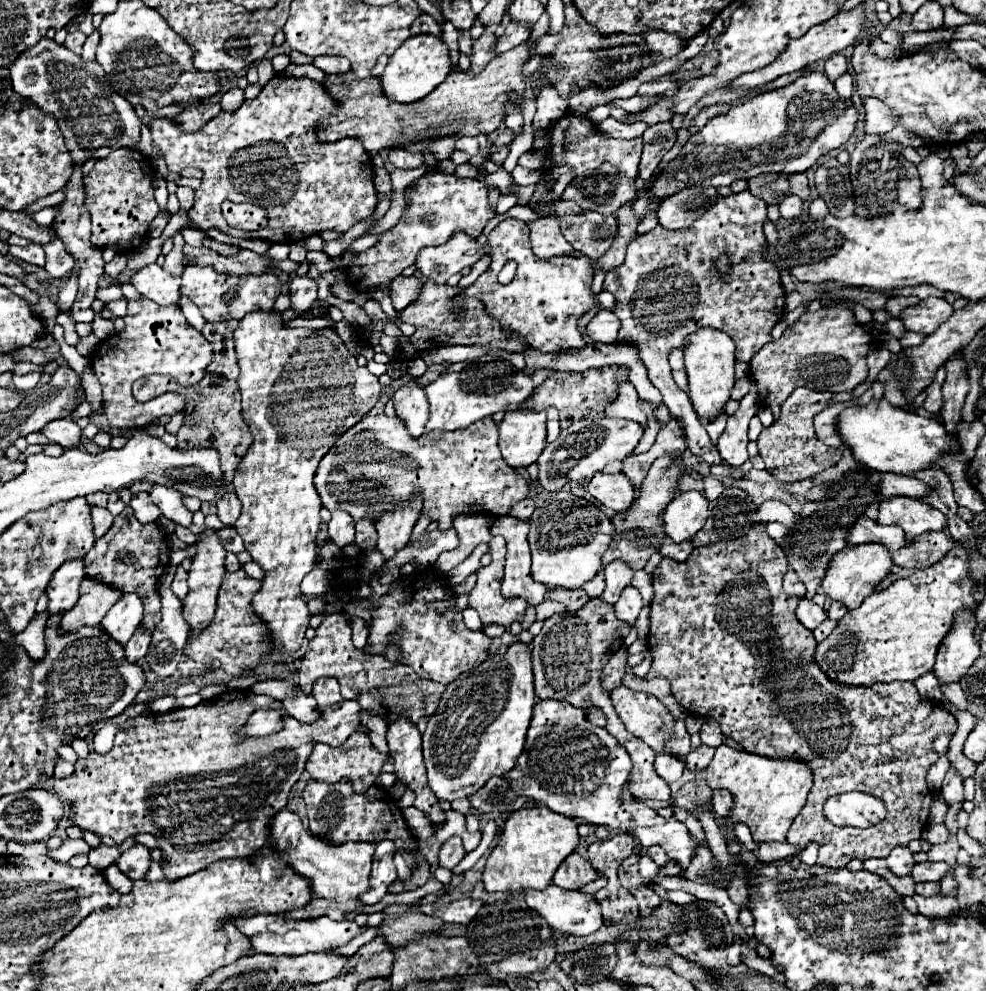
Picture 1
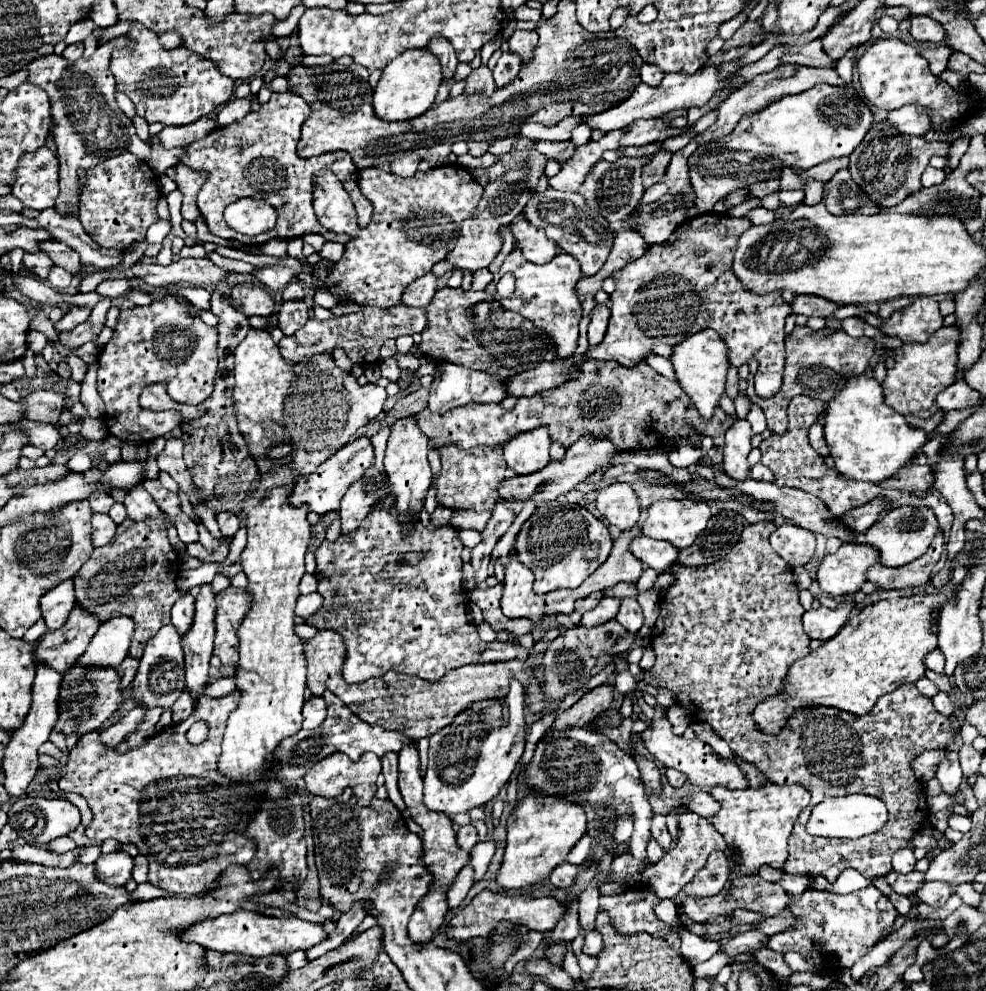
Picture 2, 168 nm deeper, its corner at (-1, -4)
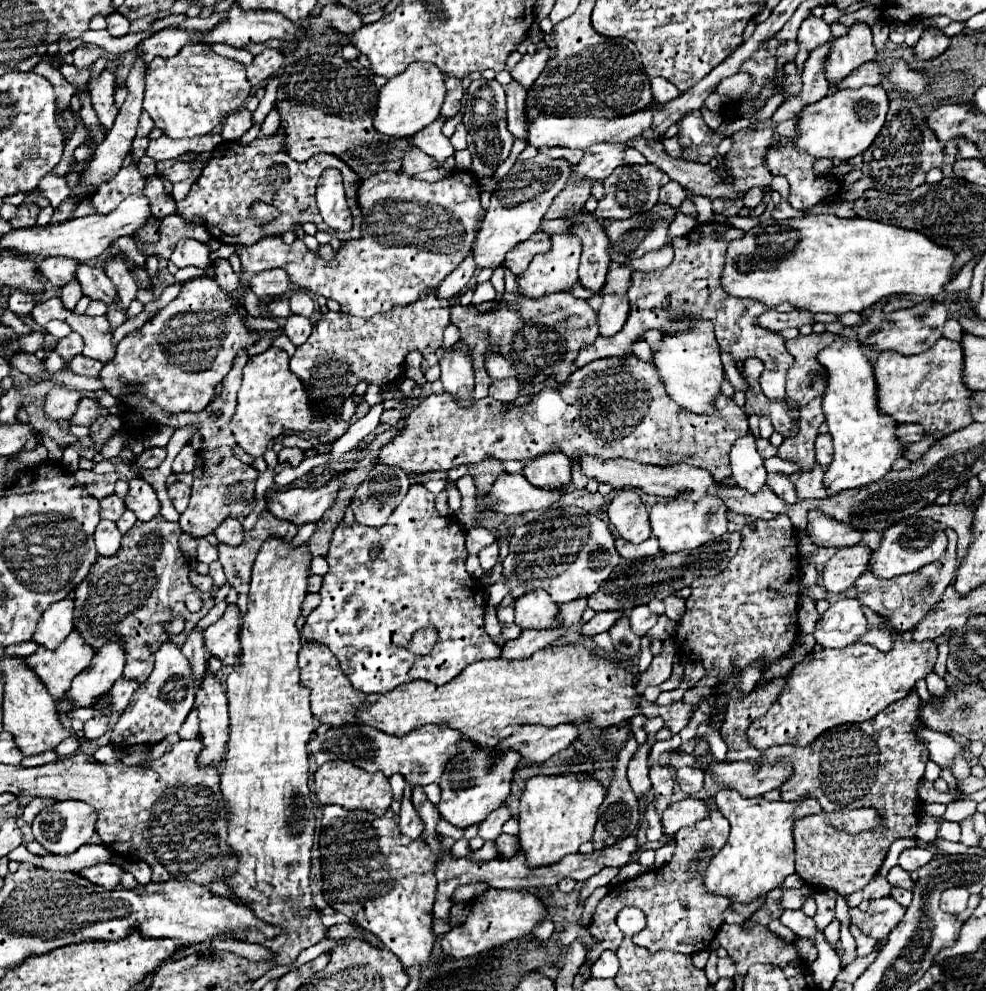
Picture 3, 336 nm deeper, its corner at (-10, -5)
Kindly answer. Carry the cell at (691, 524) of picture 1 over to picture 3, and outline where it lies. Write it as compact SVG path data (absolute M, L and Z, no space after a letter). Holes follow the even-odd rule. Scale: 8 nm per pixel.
M702 498L700 502L684 502L684 500L672 500L668 504L656 504L650 510L650 522L652 522L652 534L658 538L660 548L670 552L688 552L704 542L710 542L712 538L718 538L726 532L726 506L720 502L720 498Z

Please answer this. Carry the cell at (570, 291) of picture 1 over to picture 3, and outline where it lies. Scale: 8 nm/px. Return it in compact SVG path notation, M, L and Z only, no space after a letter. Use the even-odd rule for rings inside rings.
M568 232L564 234L552 234L552 248L548 254L534 256L534 260L528 264L528 268L516 276L518 282L518 294L540 300L542 296L570 290L578 282L578 264L580 264L580 240Z

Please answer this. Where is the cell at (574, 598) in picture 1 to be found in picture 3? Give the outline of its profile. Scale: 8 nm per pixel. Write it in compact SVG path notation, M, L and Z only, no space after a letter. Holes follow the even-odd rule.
M726 532L720 536L720 540L712 540L688 554L664 554L656 558L638 558L638 560L622 560L616 570L610 574L610 578L602 584L602 588L588 596L588 608L600 612L600 610L630 610L638 604L648 604L652 598L664 598L668 594L674 594L678 588L690 586L694 578L698 576L716 576L720 570L726 568L726 564L734 558L736 550L740 546L740 534L738 532Z

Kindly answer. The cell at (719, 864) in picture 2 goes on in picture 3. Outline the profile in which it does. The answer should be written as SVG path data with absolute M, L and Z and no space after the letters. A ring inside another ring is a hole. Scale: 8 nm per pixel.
M706 798L708 806L712 808L710 816L694 826L688 826L684 830L680 830L674 838L676 838L676 850L674 856L668 864L664 864L658 870L648 870L644 874L640 874L638 878L626 880L622 884L616 884L610 888L610 892L600 900L594 918L592 918L592 926L590 926L590 934L596 936L600 940L600 944L592 950L592 954L588 956L590 964L600 956L602 950L618 950L624 934L622 930L616 926L616 914L624 908L624 906L636 906L646 914L646 928L634 936L634 944L644 946L652 952L656 950L674 950L674 952L682 952L682 954L694 954L700 952L704 948L710 946L712 938L716 936L718 928L722 926L722 912L728 908L730 898L728 896L718 896L718 894L708 894L706 886L704 886L704 872L698 874L696 878L688 878L686 872L686 864L692 860L692 854L696 854L696 850L706 848L708 856L712 856L714 852L718 852L730 832L730 824L728 820L716 810L714 802L710 798Z

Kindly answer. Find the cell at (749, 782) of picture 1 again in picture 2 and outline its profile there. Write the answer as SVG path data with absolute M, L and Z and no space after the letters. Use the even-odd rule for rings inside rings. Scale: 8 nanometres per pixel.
M767 781L761 789L729 791L725 787L713 787L711 797L721 805L719 813L711 817L711 823L723 835L727 847L737 851L741 873L757 875L763 865L783 869L783 863L787 861L787 839L799 813L809 805L809 791L801 785L779 787Z

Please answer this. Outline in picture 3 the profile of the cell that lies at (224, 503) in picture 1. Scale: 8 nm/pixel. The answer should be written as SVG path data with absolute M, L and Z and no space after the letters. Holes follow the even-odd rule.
M226 518L214 532L220 542L226 542L230 546L238 546L244 540L244 532L240 526L240 520L236 518Z

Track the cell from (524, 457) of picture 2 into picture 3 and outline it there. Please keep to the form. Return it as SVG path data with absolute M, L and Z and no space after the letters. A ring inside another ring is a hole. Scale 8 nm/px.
M554 448L546 454L540 454L524 464L524 478L534 486L544 488L564 488L570 486L570 458Z

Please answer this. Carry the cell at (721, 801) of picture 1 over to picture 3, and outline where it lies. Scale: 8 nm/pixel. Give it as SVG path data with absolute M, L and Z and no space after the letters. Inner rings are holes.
M700 798L680 800L680 802L672 804L672 806L668 806L668 810L664 812L664 818L662 818L664 834L674 836L678 830L682 830L686 826L692 826L692 824L708 818L708 814L710 814L710 808Z

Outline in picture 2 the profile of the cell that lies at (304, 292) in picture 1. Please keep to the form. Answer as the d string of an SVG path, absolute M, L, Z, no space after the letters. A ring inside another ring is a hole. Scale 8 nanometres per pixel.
M285 301L279 307L279 329L285 335L295 335L307 323L307 305L303 301Z

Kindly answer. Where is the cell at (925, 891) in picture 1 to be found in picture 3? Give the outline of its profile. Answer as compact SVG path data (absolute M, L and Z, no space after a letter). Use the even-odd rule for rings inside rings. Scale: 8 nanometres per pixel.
M948 888L942 892L942 898L940 898L940 908L952 916L958 916L966 910L966 904L968 904L968 890L966 888Z

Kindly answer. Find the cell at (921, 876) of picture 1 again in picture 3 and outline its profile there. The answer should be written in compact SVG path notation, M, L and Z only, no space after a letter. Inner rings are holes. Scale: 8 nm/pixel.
M894 866L894 868L888 872L886 878L888 878L888 882L890 882L892 886L900 886L900 888L906 888L906 890L912 890L914 884L916 884L906 870L900 870L900 866Z

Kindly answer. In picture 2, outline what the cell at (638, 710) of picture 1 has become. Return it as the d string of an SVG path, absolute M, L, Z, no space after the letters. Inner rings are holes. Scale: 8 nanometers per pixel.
M659 705L655 707L655 717L653 717L653 727L645 729L641 733L641 739L643 739L643 745L647 747L647 751L663 765L663 767L673 767L681 773L687 775L687 779L697 785L697 787L715 787L715 785L725 785L727 789L747 789L749 787L749 781L747 777L741 773L741 769L737 767L735 759L721 759L719 755L713 753L713 749L699 741L699 739L693 739L693 741L687 741L683 737L677 737L673 735L671 731L671 723L667 721L667 711Z

